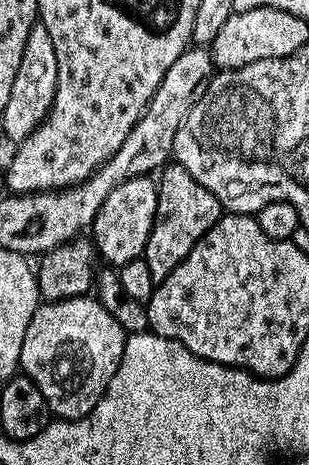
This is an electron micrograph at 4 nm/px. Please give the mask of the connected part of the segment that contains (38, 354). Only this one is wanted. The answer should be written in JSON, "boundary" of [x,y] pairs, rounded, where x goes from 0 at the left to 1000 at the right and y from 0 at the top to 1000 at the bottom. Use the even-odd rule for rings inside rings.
{"boundary":[[[304,637],[155,647],[129,654],[107,686],[94,686],[81,738],[68,738],[61,794],[146,849],[155,890],[246,905],[314,875],[314,858],[327,858],[392,781],[411,729],[392,695]]]}

